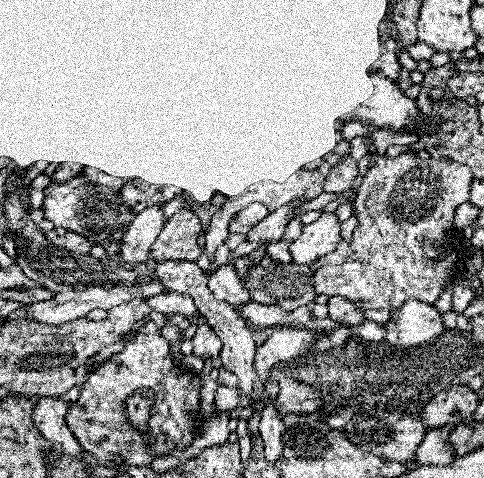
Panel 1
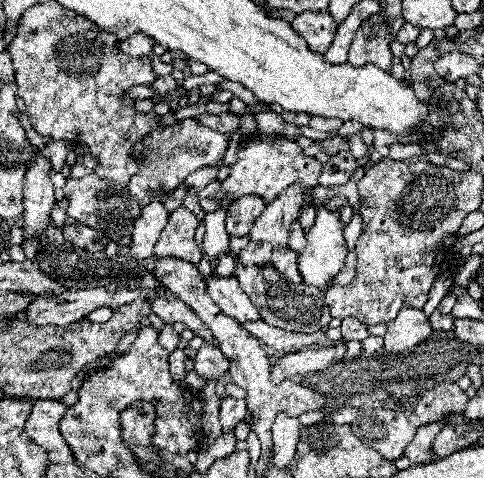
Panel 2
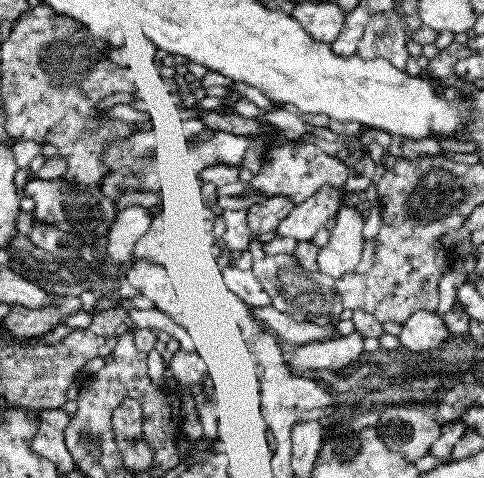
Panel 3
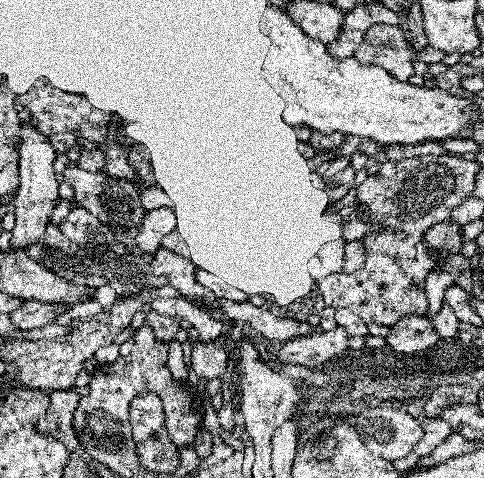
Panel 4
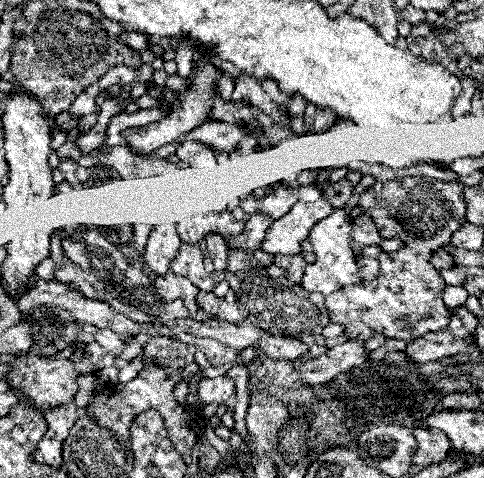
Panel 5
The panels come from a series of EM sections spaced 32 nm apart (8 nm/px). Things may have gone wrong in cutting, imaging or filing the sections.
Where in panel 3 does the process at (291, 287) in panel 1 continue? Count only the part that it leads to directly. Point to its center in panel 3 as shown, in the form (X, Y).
(306, 297)

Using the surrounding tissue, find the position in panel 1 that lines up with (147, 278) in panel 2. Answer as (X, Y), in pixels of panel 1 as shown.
(145, 279)

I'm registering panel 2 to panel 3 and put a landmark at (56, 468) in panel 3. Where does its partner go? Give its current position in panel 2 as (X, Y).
(46, 454)

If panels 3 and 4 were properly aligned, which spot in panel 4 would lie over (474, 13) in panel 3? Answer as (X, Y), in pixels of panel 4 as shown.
(481, 36)

